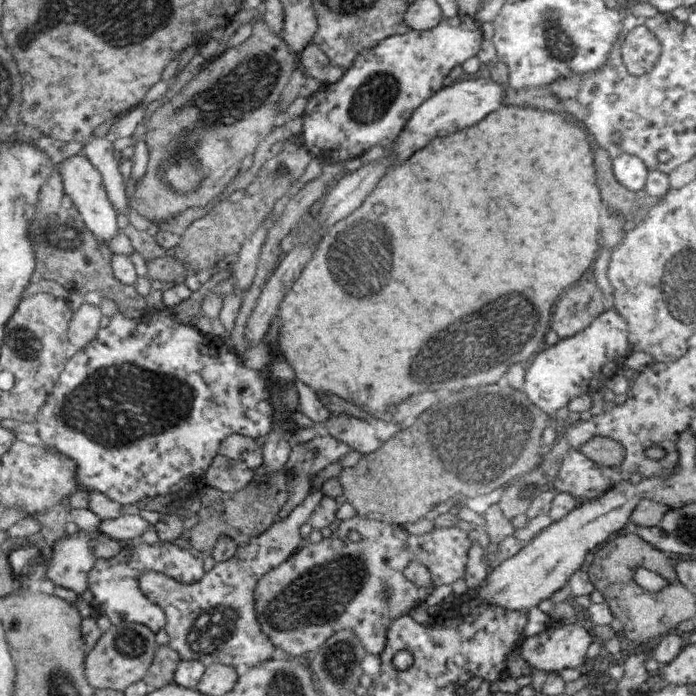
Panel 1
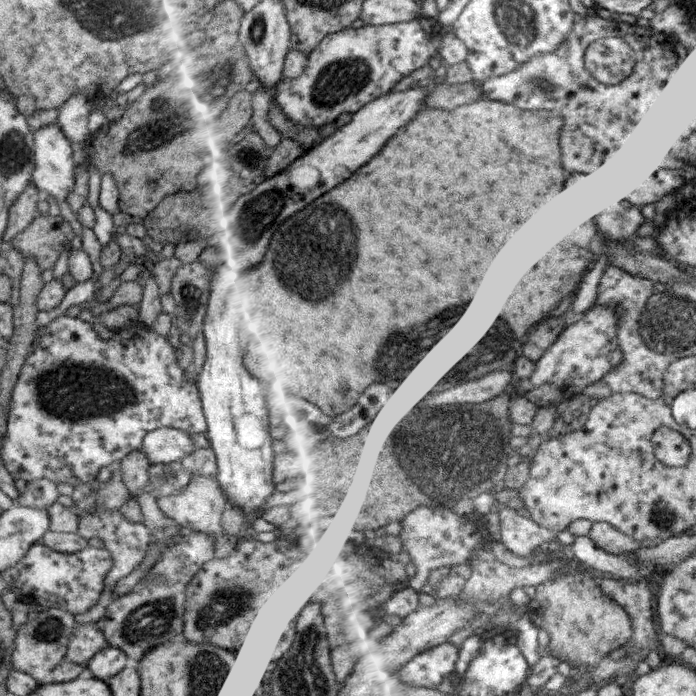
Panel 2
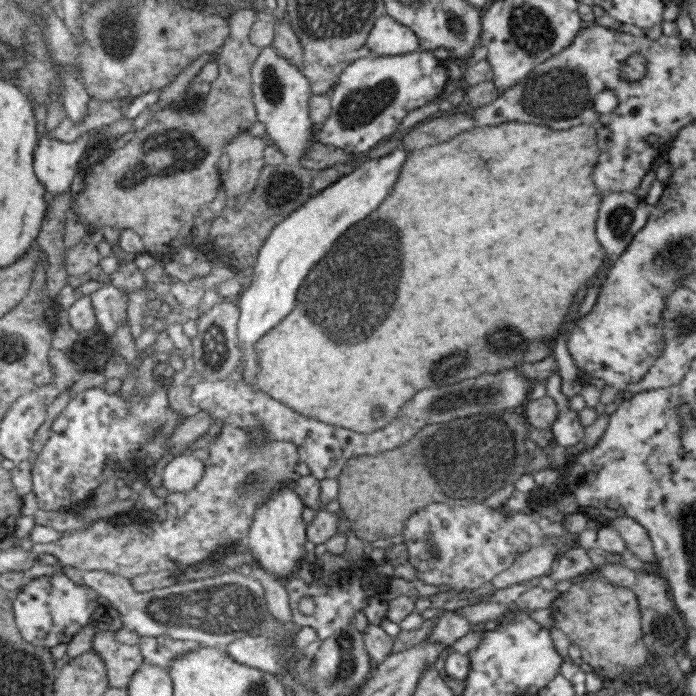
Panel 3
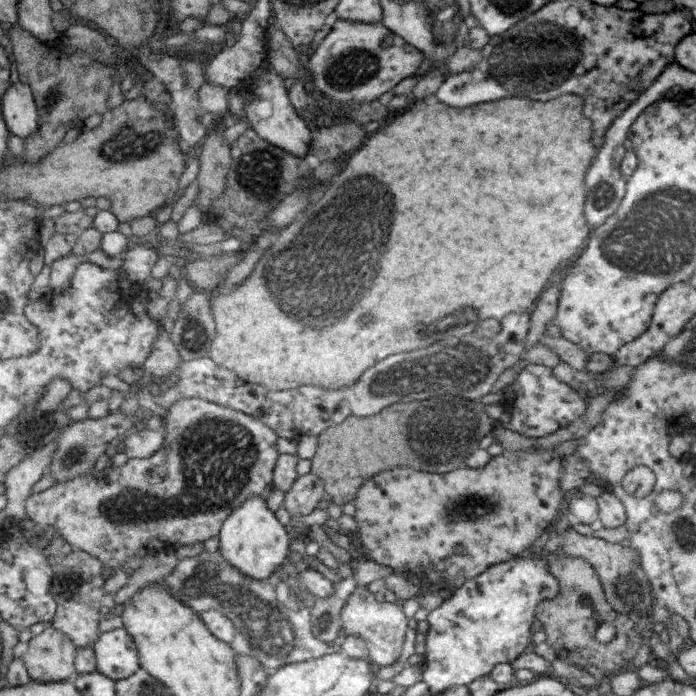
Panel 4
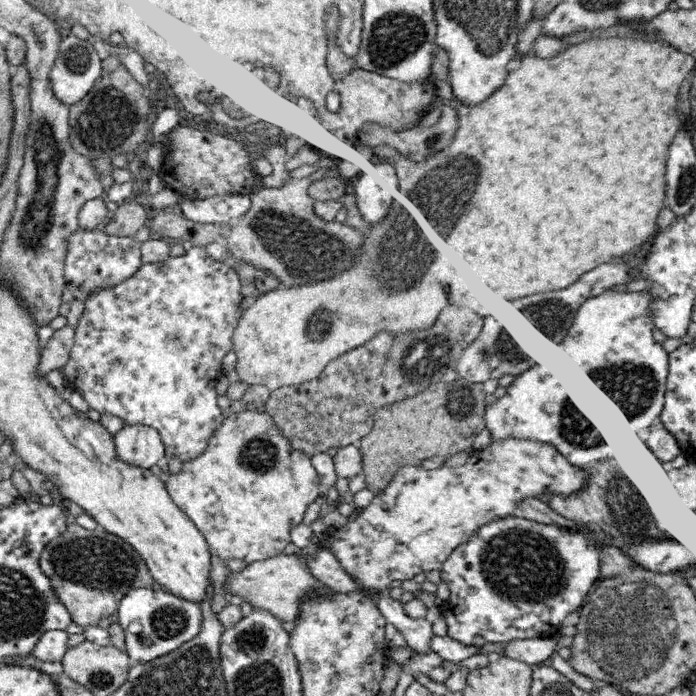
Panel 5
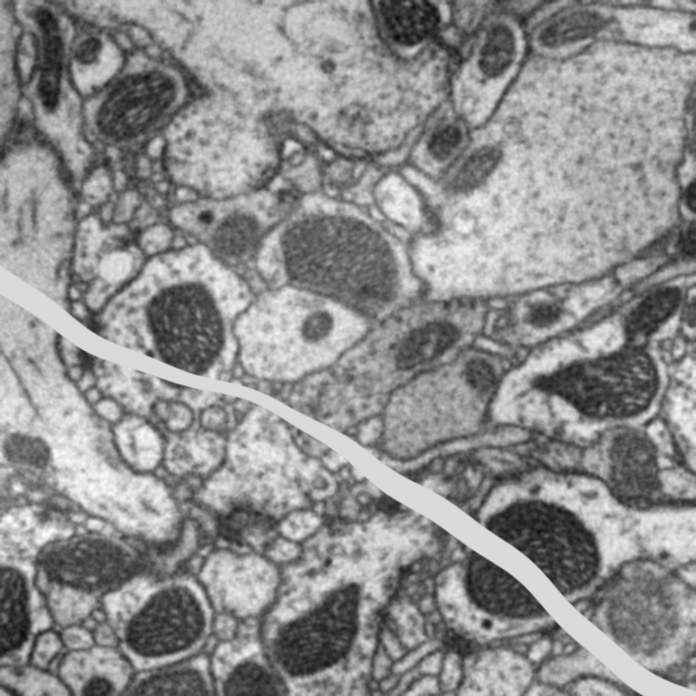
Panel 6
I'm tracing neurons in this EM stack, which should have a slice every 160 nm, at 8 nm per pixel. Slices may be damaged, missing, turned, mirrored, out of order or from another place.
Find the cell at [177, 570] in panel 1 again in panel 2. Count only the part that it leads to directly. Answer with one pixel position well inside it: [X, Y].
[50, 578]

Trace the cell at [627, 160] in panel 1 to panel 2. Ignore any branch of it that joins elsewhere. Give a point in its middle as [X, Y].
[617, 221]

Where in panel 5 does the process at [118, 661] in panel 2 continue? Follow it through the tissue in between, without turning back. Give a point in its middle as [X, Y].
[155, 621]

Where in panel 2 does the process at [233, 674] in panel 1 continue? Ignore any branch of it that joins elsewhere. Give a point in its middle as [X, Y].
[126, 688]

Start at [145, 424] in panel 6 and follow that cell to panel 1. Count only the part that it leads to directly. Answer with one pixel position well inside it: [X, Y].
[243, 451]

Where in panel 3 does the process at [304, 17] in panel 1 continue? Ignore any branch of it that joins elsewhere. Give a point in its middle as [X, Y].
[282, 95]

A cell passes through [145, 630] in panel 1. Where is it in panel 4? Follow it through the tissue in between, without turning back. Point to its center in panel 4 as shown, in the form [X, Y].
[52, 656]

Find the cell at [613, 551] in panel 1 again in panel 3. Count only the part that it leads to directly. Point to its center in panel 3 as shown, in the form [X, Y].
[604, 620]

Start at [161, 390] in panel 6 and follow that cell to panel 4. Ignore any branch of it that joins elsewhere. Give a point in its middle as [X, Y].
[100, 327]

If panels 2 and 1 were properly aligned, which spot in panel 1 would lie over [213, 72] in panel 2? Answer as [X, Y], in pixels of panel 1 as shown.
[245, 84]

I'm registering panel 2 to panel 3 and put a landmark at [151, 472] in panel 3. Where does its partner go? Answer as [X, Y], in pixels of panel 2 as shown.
[119, 443]

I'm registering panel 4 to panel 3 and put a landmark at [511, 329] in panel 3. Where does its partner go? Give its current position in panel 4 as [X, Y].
[482, 303]

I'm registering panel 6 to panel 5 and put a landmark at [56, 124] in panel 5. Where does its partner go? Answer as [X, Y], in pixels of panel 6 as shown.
[65, 110]

